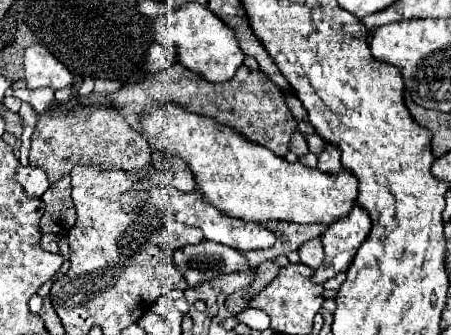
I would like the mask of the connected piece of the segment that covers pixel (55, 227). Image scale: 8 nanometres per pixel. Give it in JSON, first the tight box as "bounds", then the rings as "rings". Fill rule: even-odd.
{"bounds":[40,176,75,234],"rings":[[[65,176],[59,182],[53,182],[43,194],[45,212],[40,221],[41,232],[61,234],[69,232],[75,224],[75,206],[71,200],[71,178]]]}

